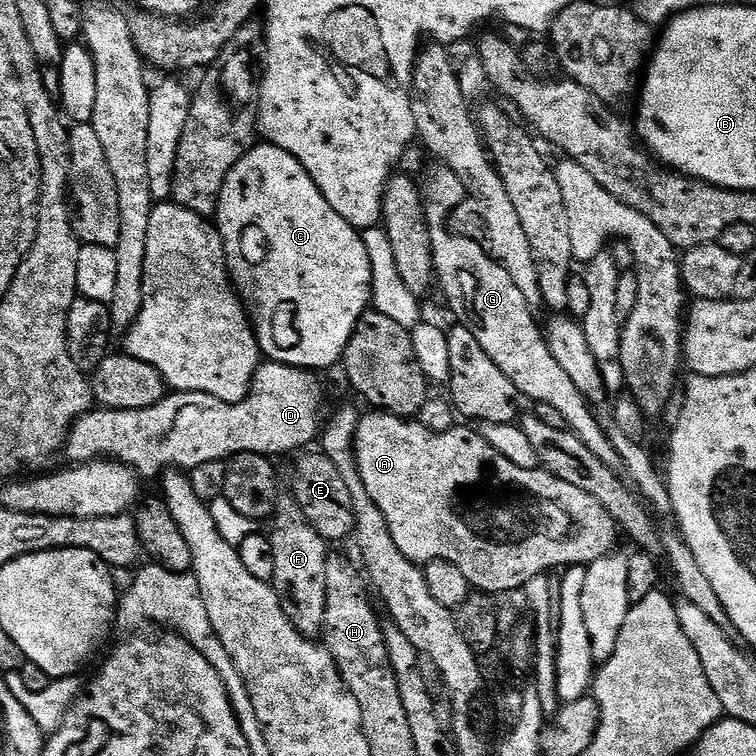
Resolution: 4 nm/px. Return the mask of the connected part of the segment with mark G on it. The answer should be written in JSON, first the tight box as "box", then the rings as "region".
{"box":[422,162,621,469],"region":[[[439,162],[433,163],[433,165],[428,172],[428,181],[422,184],[425,203],[424,217],[428,219],[434,276],[438,281],[438,288],[440,284],[441,290],[444,291],[444,296],[448,299],[453,314],[460,319],[457,321],[463,327],[468,328],[470,334],[474,334],[474,338],[478,338],[478,346],[482,346],[482,350],[486,350],[486,354],[490,354],[490,362],[494,362],[494,366],[498,366],[498,370],[502,370],[502,374],[506,374],[506,378],[510,378],[510,382],[523,399],[525,396],[526,399],[532,400],[531,402],[536,404],[556,407],[562,414],[562,418],[566,418],[567,431],[574,433],[582,442],[582,446],[586,446],[586,450],[590,450],[590,454],[594,454],[594,458],[601,460],[607,468],[619,469],[621,467],[619,454],[611,444],[605,425],[600,425],[599,420],[592,414],[593,405],[583,396],[582,391],[574,386],[570,375],[562,370],[557,359],[554,358],[554,354],[551,353],[550,346],[545,340],[545,333],[542,331],[541,325],[536,325],[536,320],[532,317],[533,305],[528,303],[522,290],[518,290],[518,286],[514,286],[510,274],[506,274],[503,266],[497,260],[492,259],[486,250],[482,250],[482,246],[478,242],[474,242],[466,234],[461,234],[459,231],[457,231],[458,233],[451,232],[448,229],[448,219],[451,218],[452,211],[463,200],[466,200],[466,193],[458,174],[454,174],[454,170],[450,170],[445,164]]]}

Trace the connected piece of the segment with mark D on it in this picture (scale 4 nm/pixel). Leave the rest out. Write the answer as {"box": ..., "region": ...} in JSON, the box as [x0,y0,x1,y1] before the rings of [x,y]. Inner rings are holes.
{"box":[66,362,324,478],"region":[[[264,362],[254,374],[248,396],[242,402],[227,404],[210,394],[173,391],[154,406],[145,409],[93,410],[85,416],[79,416],[68,431],[66,453],[68,452],[72,459],[69,461],[73,465],[86,464],[89,460],[101,458],[119,460],[140,478],[156,475],[159,477],[169,470],[189,470],[204,462],[224,462],[243,452],[253,452],[269,458],[284,456],[287,452],[299,453],[307,449],[307,444],[311,440],[313,443],[322,431],[320,403],[324,400],[324,388],[316,376],[319,375],[307,368],[291,368],[289,364]]]}

